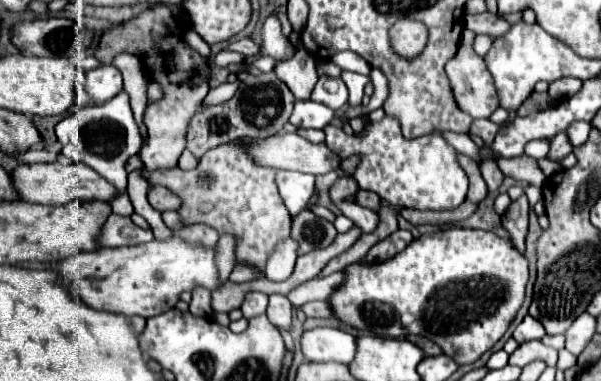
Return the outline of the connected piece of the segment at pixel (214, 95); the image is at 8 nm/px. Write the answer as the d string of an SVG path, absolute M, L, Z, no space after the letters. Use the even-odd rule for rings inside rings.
M237 79L233 83L223 83L217 88L210 89L202 102L203 106L213 106L221 104L231 99L239 89L240 81Z

